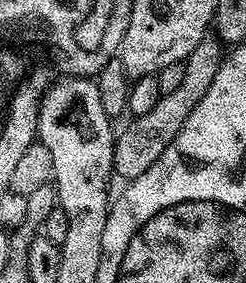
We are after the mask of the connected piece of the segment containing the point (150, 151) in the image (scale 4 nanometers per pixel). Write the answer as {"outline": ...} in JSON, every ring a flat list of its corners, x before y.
{"outline":[[215,39,202,40,200,46,196,46,196,50,192,50,192,54,184,62,184,79,180,81,180,86,176,86,176,90,171,92,162,93,156,106,152,106,148,114,133,117,130,124,122,132,119,131,113,148,113,173,117,177,119,175,126,182,134,180,144,174,144,170,148,170,148,166,152,166,152,162,156,162,160,154,164,154,176,134,180,134,184,122,188,122,188,114,192,114,192,110,200,106,200,98,208,94,208,86,212,86,216,70,222,65,223,52,223,47]]}

